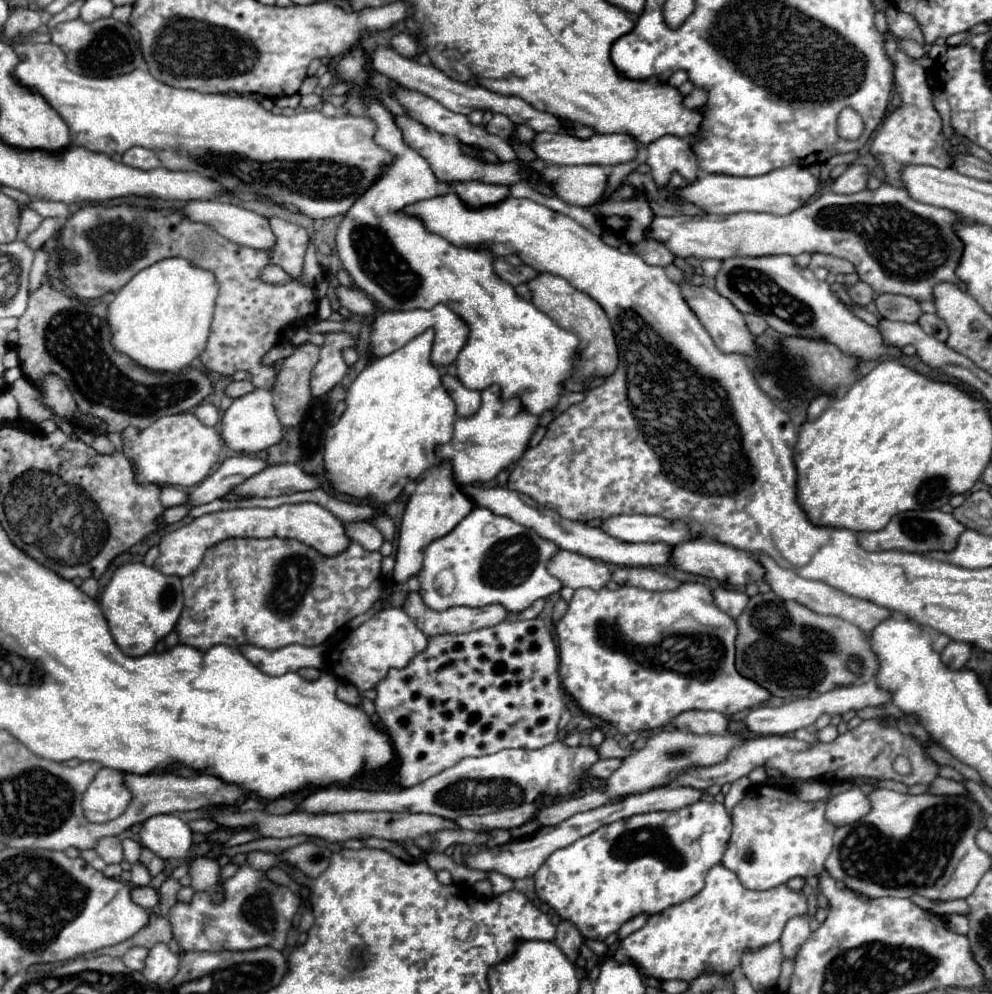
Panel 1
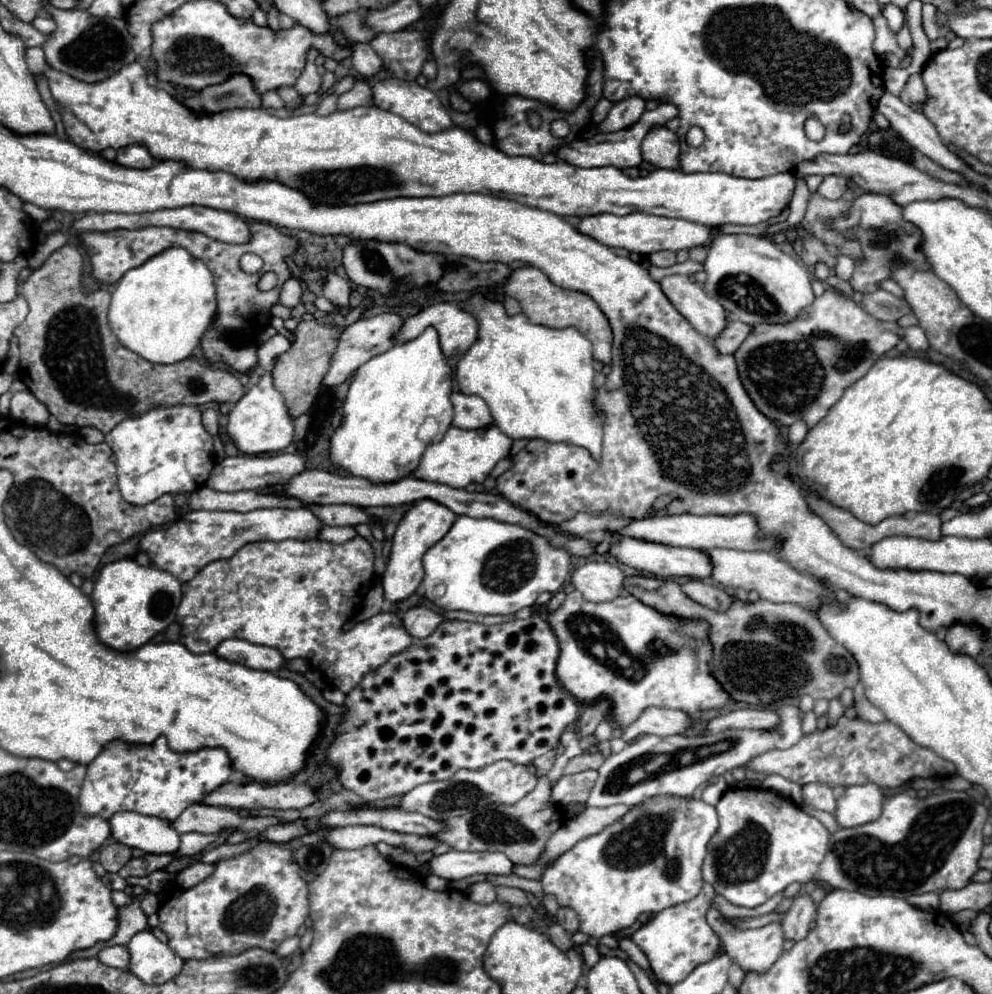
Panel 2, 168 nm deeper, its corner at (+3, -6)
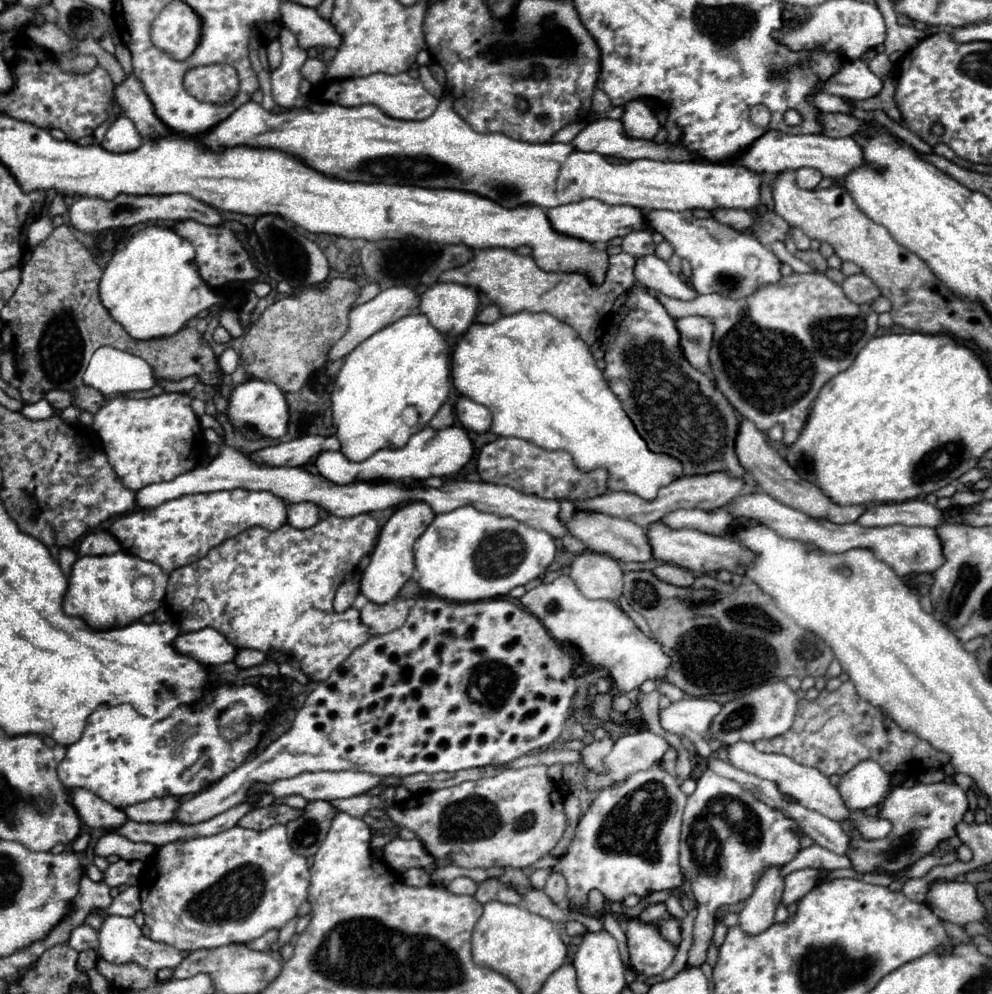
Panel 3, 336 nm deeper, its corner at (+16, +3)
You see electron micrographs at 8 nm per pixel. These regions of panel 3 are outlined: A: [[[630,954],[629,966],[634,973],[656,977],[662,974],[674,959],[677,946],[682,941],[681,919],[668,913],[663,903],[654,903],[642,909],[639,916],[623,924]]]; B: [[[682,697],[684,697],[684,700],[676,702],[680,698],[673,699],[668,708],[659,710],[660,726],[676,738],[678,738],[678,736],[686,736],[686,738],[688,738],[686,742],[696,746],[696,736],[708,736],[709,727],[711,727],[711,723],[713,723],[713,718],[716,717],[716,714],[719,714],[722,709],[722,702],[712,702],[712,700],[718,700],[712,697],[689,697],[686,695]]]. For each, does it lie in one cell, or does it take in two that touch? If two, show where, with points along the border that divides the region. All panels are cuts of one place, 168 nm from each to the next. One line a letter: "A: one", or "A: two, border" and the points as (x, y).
A: two, border (670, 915), (656, 919), (652, 924), (666, 940), (676, 947)
B: one

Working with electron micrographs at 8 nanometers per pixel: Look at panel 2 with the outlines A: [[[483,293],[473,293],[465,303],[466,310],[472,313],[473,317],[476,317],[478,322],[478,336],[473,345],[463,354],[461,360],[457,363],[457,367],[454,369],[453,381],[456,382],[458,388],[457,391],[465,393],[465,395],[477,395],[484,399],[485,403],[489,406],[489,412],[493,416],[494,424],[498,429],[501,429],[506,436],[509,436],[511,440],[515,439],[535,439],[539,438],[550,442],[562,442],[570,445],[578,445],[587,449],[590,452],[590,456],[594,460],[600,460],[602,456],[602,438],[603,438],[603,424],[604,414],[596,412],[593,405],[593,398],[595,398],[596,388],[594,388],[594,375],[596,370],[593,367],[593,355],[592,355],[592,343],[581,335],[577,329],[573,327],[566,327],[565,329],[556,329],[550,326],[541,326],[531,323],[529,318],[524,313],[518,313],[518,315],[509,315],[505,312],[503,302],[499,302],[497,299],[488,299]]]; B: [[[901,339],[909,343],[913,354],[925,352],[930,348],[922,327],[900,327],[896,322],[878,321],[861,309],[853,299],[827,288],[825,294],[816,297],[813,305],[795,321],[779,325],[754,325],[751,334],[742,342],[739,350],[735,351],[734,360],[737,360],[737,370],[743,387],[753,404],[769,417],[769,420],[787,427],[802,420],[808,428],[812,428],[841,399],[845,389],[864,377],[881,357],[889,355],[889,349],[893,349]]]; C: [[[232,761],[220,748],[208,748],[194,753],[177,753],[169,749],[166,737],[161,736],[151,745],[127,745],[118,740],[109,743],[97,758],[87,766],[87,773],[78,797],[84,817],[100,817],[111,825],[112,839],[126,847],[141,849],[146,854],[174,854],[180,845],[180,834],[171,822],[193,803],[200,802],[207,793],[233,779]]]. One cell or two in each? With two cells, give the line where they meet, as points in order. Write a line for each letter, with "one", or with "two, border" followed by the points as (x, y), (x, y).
A: one
B: one
C: two, border (108, 820), (116, 812), (131, 810), (142, 814), (158, 816), (170, 822)

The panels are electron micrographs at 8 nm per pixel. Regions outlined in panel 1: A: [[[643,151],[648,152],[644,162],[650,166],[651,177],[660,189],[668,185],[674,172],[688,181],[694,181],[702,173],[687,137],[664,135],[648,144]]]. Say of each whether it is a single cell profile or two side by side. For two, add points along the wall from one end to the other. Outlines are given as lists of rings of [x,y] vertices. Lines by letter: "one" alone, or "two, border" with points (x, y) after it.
A: one

